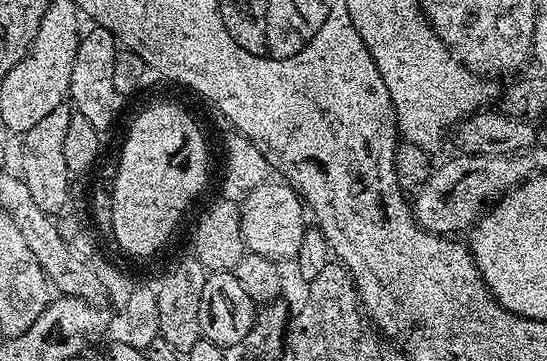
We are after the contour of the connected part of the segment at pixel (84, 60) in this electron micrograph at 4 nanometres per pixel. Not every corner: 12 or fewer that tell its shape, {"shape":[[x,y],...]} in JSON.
{"shape":[[102,25],[82,32],[68,100],[99,131],[123,105],[119,42]]}

